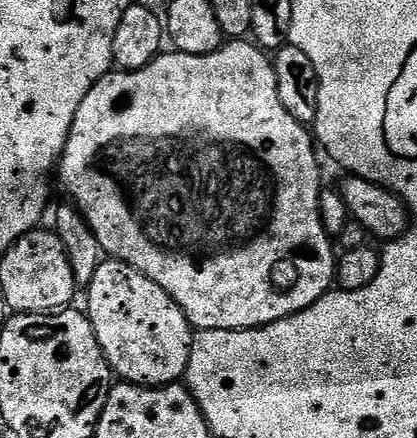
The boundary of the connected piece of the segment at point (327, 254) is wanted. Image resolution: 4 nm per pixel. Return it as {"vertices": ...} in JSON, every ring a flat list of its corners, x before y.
{"vertices":[[236,38,218,51,201,56,168,50,145,68,133,72,109,72,96,83,90,94,86,94,86,98,82,98,82,106,78,106,78,114,58,165,58,176,60,172,65,190,72,195,69,196,71,203,88,219,101,249,109,257,125,260,130,267,137,268,146,278,162,286,162,290,166,290,168,297,184,311,184,317,196,330,233,332,273,324,314,306,318,298,333,291,336,279,338,252,332,249,333,237,329,236,326,226,322,226,320,217,322,183,313,133,299,124,288,113,286,106,282,106,282,98,278,98,275,63,269,57,267,60,264,57,267,55,255,43,248,42,247,39]]}

